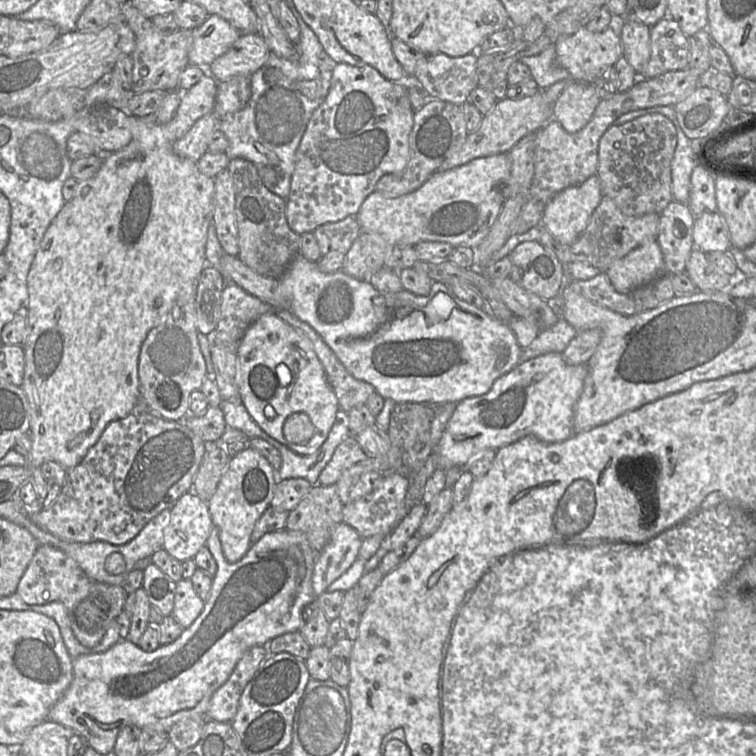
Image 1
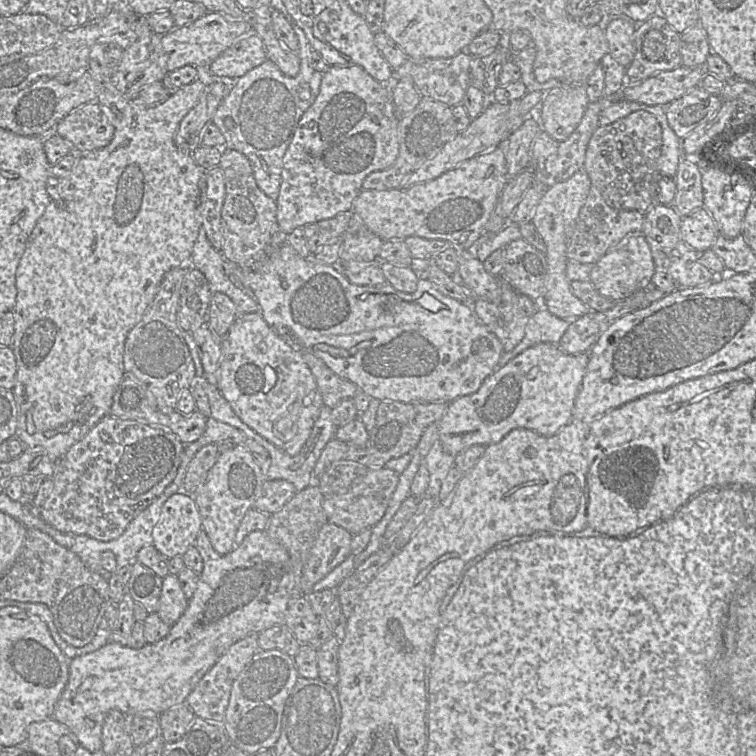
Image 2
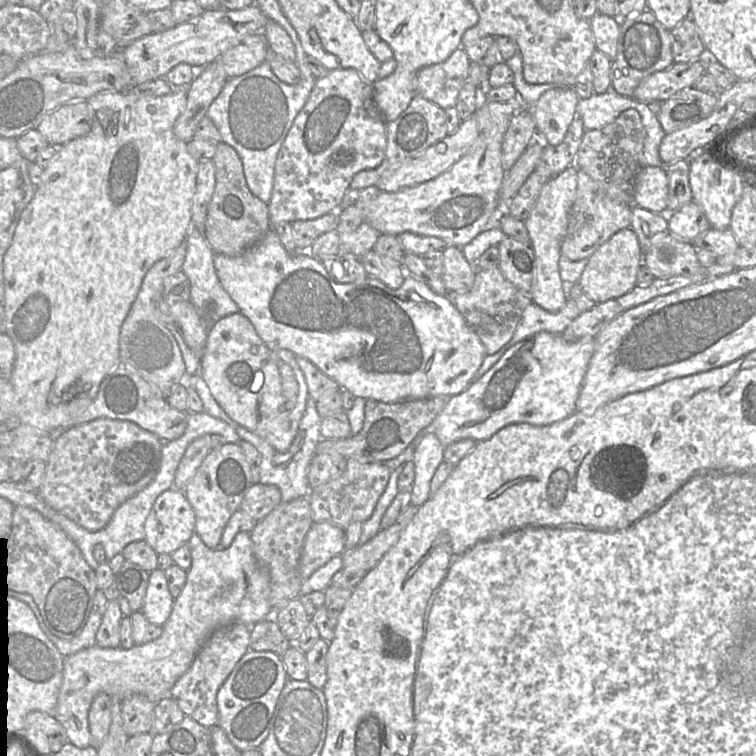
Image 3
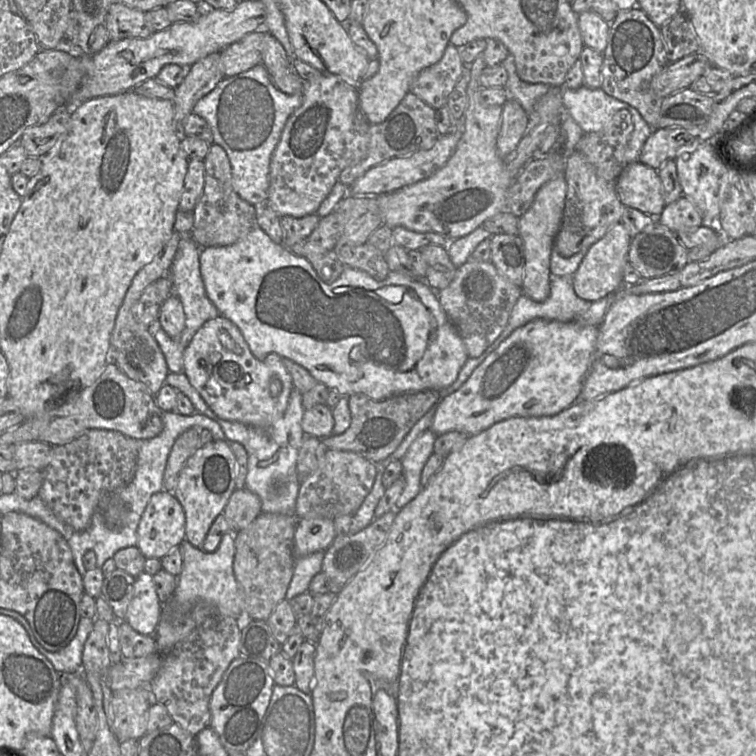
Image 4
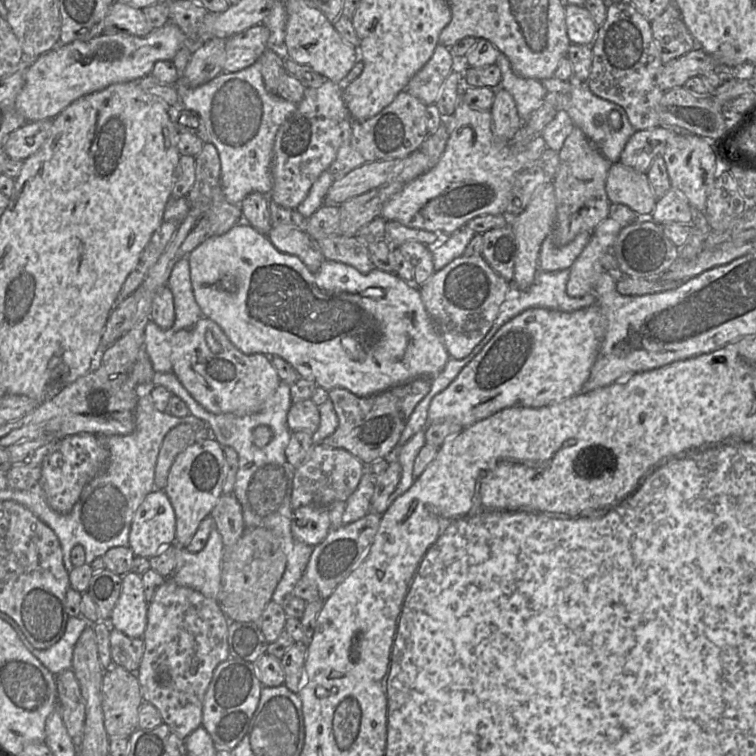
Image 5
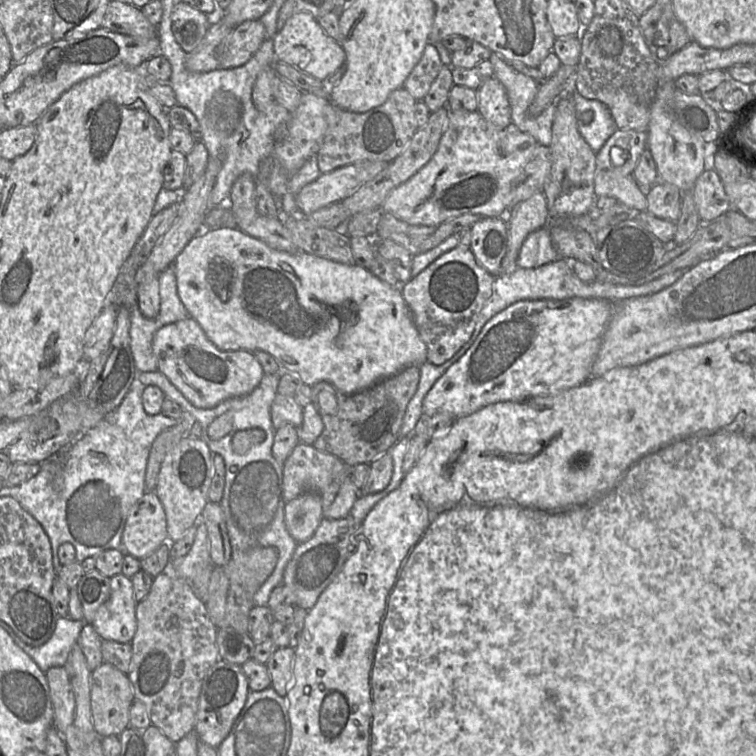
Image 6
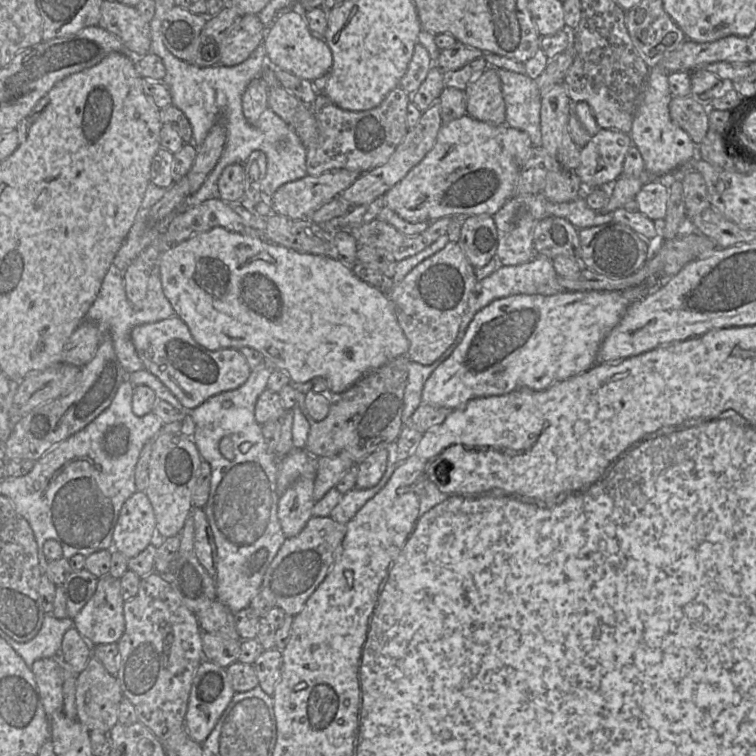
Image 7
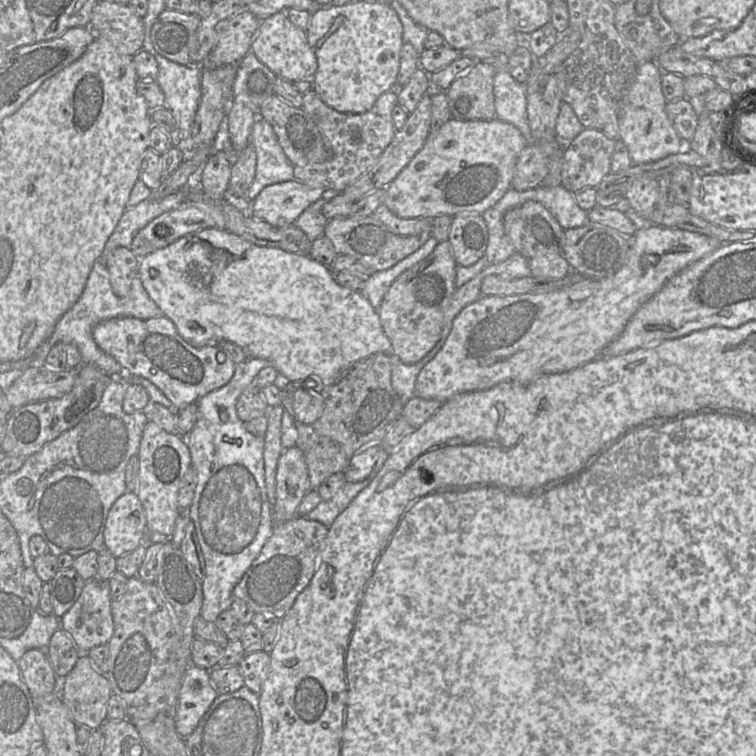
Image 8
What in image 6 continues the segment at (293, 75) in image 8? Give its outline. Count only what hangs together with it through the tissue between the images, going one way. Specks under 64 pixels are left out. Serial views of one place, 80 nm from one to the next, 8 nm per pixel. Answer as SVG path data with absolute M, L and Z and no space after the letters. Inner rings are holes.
M298 12L289 17L272 41L277 61L287 63L324 82L326 80L329 88L341 78L346 60L345 51L336 39L325 33L318 20L309 12Z

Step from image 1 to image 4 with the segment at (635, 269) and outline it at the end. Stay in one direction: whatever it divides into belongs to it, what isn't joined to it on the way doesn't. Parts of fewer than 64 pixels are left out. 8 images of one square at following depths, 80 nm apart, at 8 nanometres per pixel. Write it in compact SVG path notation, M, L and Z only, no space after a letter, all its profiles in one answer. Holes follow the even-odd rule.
M617 223L589 247L572 276L573 290L579 298L594 303L612 297L612 294L623 287L624 268L627 265L630 240L631 236L627 229L621 223Z

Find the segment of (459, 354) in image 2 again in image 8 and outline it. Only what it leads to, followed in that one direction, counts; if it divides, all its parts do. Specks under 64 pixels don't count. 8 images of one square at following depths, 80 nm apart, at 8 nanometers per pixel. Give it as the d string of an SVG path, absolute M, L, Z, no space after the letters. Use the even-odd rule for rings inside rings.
M205 228L181 237L172 244L155 250L140 258L139 279L149 297L176 326L179 334L194 346L216 346L219 342L230 342L249 353L267 361L275 367L284 381L296 381L308 376L319 377L325 386L334 384L357 361L377 353L390 353L391 341L380 322L378 309L359 292L339 285L328 266L317 262L305 253L292 253L275 247L255 245L225 229Z

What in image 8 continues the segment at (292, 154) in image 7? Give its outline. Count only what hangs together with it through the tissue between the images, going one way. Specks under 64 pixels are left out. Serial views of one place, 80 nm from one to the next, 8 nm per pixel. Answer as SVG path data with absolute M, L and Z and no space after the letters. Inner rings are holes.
M260 114L253 125L250 139L252 139L252 145L254 146L257 154L256 173L251 186L243 197L253 200L265 187L293 180L294 165L285 155L272 126L263 117L261 117Z

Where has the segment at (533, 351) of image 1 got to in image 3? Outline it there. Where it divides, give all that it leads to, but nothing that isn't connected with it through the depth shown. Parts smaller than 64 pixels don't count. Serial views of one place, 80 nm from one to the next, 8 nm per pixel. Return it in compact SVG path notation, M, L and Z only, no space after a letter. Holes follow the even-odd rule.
M567 299L565 305L556 312L547 311L531 302L523 311L507 348L542 331L562 335L580 313L579 306L573 299Z

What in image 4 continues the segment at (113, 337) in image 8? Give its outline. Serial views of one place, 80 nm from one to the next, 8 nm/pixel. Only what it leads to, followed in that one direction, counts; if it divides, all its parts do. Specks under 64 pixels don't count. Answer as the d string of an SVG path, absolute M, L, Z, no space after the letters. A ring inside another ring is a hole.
M218 316L206 321L194 334L183 352L184 374L210 409L220 418L240 422L264 431L279 421L288 406L294 389L293 379L276 353L263 359L252 354L240 329L229 319Z

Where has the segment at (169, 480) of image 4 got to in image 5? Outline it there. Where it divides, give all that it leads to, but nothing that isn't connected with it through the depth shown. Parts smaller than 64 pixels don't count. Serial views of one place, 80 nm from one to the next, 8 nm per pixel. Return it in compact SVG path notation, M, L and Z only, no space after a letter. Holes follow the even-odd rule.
M180 424L172 428L164 437L155 467L155 489L164 490L170 468L176 457L187 447L196 443L197 426Z

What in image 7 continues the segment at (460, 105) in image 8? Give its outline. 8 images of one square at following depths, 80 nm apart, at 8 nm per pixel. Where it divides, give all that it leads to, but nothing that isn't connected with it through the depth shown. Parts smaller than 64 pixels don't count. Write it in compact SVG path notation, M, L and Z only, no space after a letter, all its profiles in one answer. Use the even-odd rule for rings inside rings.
M489 66L477 74L464 90L466 94L466 115L492 125L506 125L506 107L497 68Z

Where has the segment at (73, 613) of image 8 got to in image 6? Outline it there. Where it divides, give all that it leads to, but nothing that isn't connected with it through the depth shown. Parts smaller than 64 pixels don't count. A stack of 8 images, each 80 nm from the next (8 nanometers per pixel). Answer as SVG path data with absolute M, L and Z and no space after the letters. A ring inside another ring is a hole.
M122 574L110 577L110 597L96 611L91 624L102 640L113 640L129 643L133 639L136 629L136 605L131 578Z

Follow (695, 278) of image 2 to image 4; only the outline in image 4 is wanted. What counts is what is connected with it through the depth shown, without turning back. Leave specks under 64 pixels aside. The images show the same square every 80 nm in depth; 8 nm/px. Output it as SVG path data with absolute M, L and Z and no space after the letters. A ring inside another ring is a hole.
M654 223L631 237L627 265L638 273L641 280L672 273L687 263L688 249L666 226Z

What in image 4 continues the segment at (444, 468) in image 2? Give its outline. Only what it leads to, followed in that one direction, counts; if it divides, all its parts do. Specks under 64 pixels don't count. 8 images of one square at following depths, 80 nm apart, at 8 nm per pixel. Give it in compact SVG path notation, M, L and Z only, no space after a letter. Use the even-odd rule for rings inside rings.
M432 431L423 432L413 441L402 458L405 485L396 503L398 509L412 501L422 490L421 474L427 460L434 453L435 438Z

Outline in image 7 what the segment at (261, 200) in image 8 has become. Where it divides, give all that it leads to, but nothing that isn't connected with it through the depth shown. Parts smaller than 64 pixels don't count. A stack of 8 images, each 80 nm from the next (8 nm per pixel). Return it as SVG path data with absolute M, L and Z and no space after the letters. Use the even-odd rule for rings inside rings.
M347 169L332 170L315 177L307 175L279 187L268 201L276 215L306 219L321 205L337 198L360 175L360 172Z

